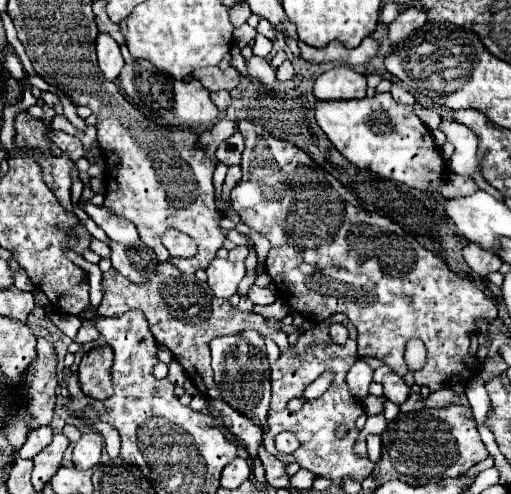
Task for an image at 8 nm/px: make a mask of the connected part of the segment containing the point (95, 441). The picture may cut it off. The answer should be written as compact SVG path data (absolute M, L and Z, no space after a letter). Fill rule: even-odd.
M84 430L84 434L80 436L80 440L74 446L74 454L72 454L72 464L78 470L88 470L94 468L100 460L100 452L102 452L102 436L96 430Z

